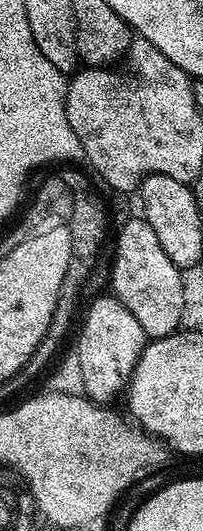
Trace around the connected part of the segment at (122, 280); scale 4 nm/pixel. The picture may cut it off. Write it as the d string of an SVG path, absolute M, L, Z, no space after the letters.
M131 218L119 230L119 239L115 242L115 263L111 266L111 286L114 297L119 299L129 312L133 312L137 324L141 324L148 339L167 338L182 327L182 309L184 293L182 291L181 270L169 260L153 228L143 218Z

